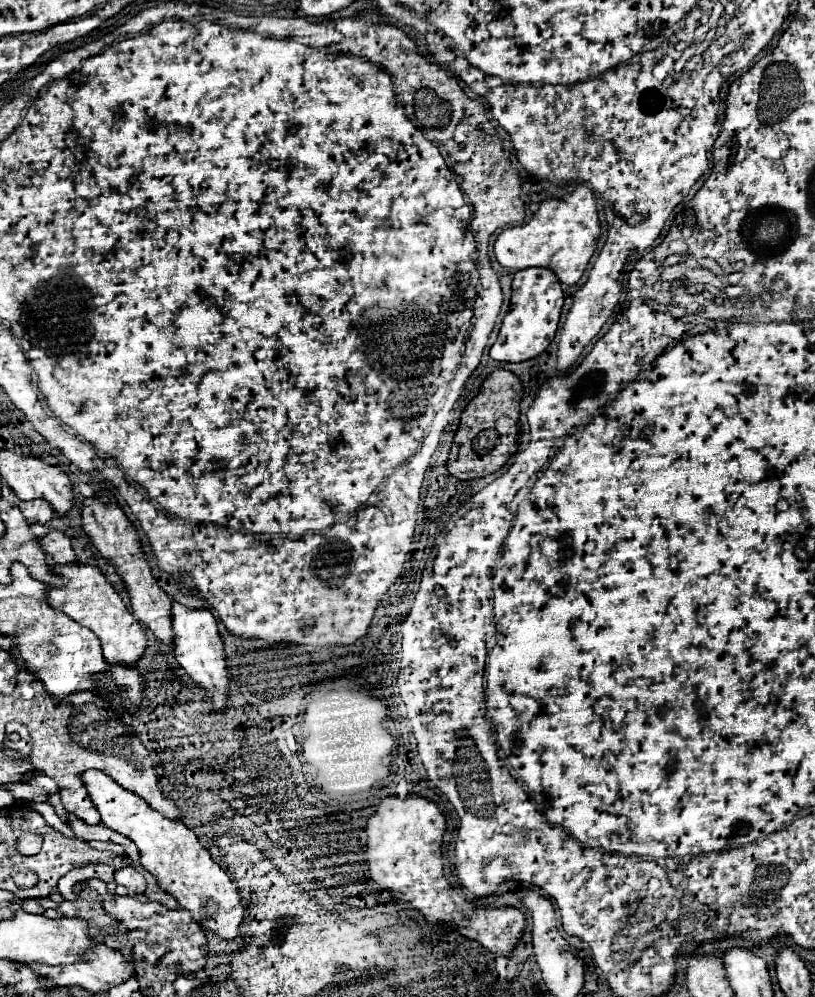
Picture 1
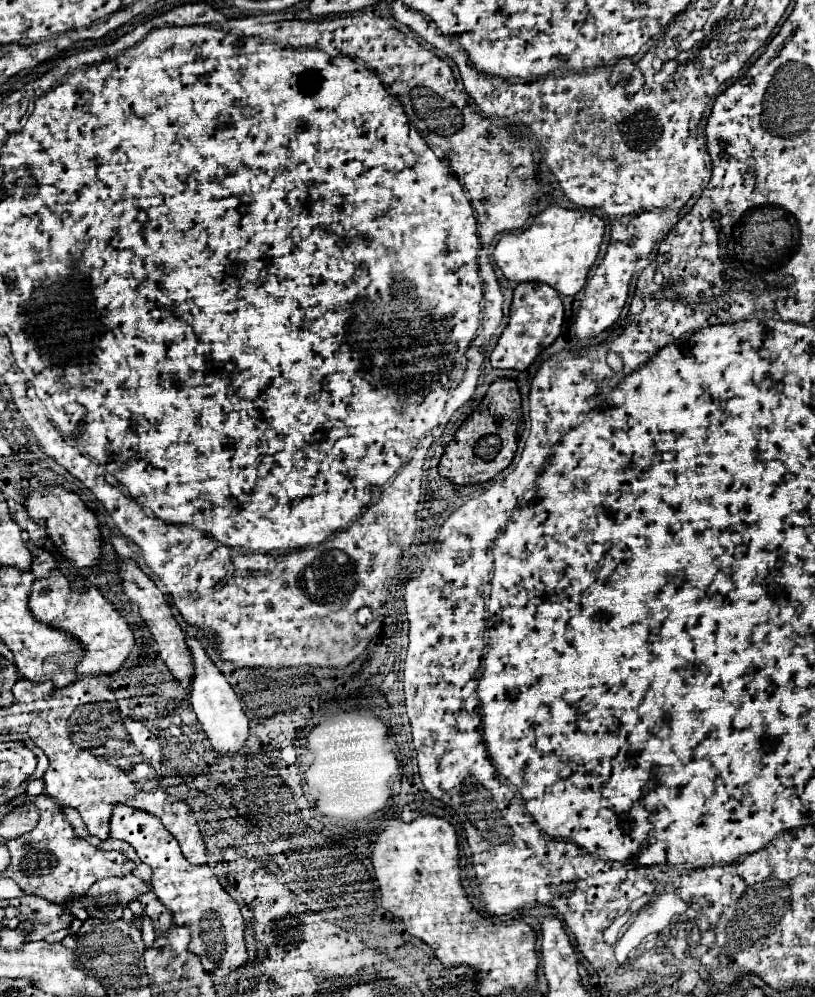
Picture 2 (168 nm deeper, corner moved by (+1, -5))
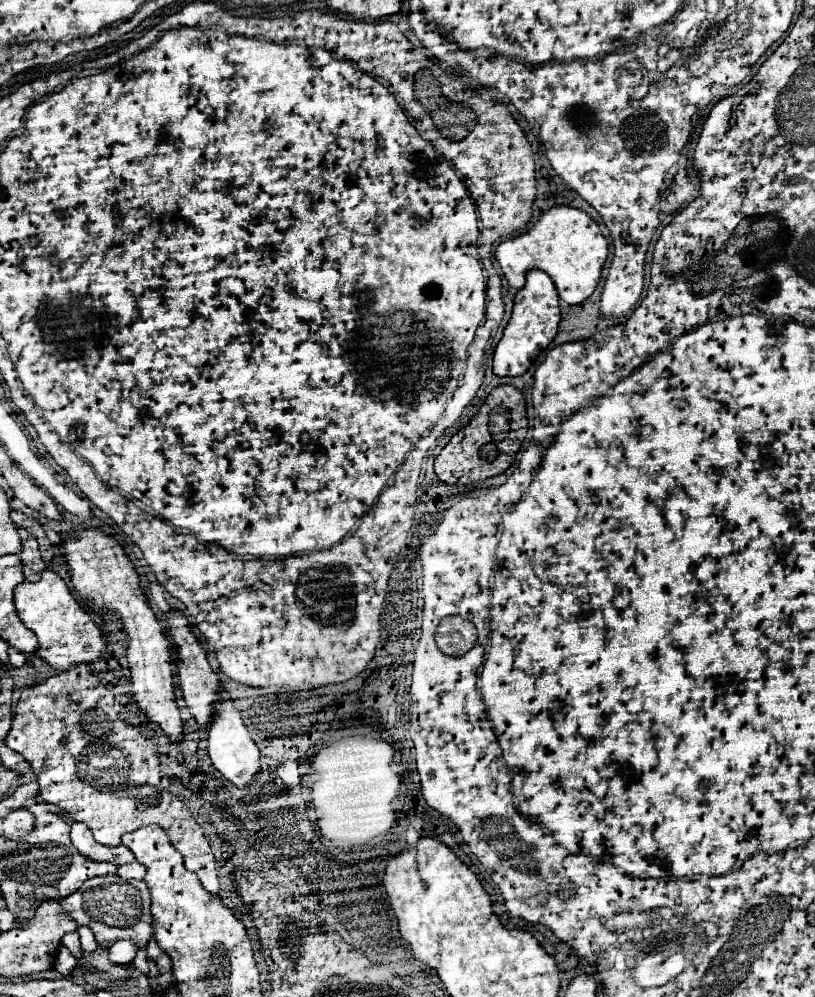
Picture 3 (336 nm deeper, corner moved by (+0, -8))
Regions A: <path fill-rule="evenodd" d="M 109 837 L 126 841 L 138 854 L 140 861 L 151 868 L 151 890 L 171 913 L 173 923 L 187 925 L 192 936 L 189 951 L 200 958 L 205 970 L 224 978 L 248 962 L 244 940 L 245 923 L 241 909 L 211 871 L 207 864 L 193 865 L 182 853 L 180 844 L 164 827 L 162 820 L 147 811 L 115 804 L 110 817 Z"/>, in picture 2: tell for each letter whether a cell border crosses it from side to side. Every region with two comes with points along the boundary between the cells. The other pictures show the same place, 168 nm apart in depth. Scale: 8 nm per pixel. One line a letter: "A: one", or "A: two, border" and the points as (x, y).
A: one

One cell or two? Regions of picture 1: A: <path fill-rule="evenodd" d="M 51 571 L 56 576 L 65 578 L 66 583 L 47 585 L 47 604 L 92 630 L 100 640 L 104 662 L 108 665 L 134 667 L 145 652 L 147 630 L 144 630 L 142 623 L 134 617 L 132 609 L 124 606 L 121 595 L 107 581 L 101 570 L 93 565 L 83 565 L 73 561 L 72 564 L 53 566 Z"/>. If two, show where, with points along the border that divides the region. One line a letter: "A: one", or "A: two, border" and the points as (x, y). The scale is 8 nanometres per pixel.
A: one

